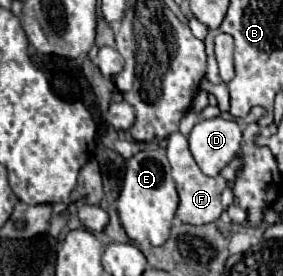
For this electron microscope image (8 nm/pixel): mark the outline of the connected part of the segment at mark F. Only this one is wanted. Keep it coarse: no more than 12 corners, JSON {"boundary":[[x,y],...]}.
{"boundary":[[172,133],[172,167],[182,223],[212,223],[234,203],[234,159],[216,179],[196,165],[182,133]]}

